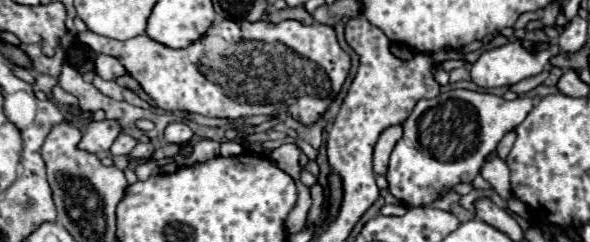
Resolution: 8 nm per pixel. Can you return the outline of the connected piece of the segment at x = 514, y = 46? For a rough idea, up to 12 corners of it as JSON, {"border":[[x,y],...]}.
{"border":[[521,42],[483,52],[471,64],[481,88],[511,86],[541,74],[557,44],[531,54]]}

